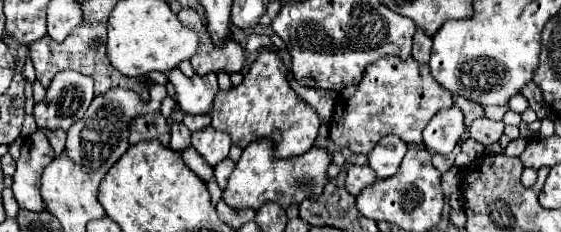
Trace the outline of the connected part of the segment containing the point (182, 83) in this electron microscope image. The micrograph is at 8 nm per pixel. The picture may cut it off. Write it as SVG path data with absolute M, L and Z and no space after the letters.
M179 68L167 74L169 82L177 90L177 102L185 114L207 114L211 110L213 98L219 92L217 74L191 76L187 78Z

